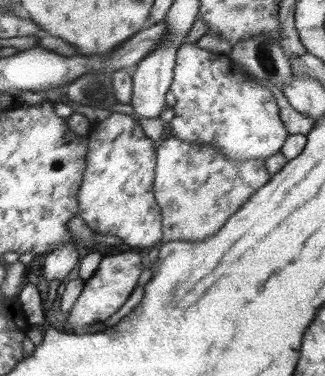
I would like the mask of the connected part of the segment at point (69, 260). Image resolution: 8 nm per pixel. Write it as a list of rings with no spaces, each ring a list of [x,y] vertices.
[[[64,243],[47,254],[44,262],[44,276],[48,284],[58,279],[67,282],[68,274],[79,263],[79,254],[72,243]]]

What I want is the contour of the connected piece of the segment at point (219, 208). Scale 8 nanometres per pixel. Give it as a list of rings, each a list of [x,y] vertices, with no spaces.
[[[168,138],[160,141],[155,147],[156,172],[153,193],[161,208],[162,241],[201,241],[217,233],[226,220],[230,218],[258,188],[262,188],[270,180],[270,173],[265,167],[265,161],[250,159],[233,161],[214,145],[196,143],[178,138]]]

